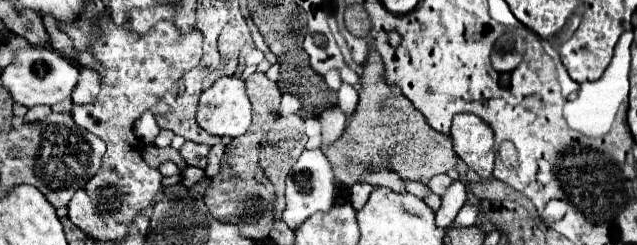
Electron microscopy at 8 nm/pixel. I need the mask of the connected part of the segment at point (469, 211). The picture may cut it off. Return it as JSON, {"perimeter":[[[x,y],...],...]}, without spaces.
{"perimeter":[[[465,204],[459,213],[457,214],[453,224],[451,224],[448,228],[459,228],[459,227],[468,227],[472,226],[477,221],[477,213],[480,213],[480,207],[476,205],[468,205]]]}

